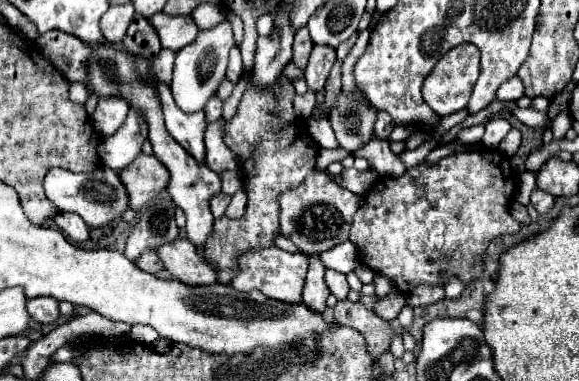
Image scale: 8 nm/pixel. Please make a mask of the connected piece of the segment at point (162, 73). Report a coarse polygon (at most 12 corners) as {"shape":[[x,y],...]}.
{"shape":[[162,50],[150,62],[150,70],[164,84],[170,84],[174,52]]}

